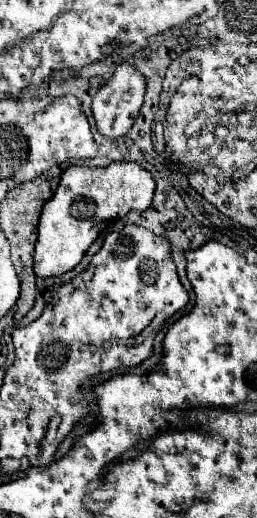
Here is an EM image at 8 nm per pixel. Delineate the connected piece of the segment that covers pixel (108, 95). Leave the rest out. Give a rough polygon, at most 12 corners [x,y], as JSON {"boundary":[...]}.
{"boundary":[[121,62],[93,98],[97,130],[121,138],[143,106],[145,76]]}

